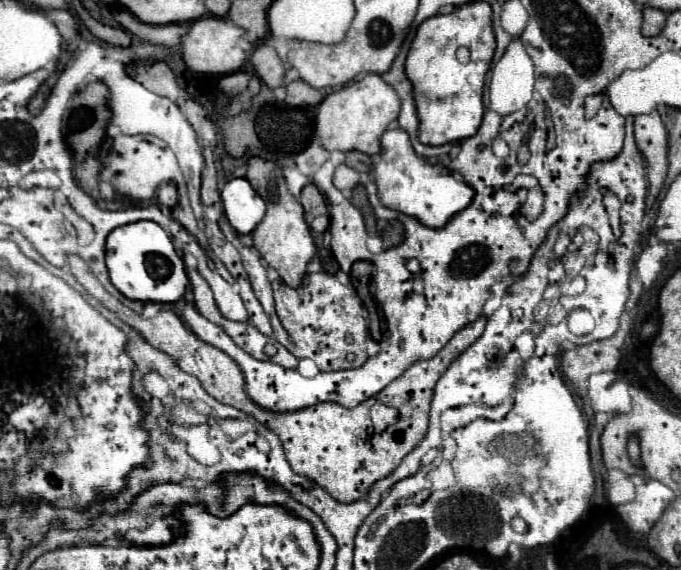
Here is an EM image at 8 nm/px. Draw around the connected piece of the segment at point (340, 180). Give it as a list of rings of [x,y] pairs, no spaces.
[[[338,165],[336,171],[334,171],[334,185],[340,189],[340,191],[348,191],[348,189],[354,189],[358,185],[358,171],[350,169],[348,165]]]

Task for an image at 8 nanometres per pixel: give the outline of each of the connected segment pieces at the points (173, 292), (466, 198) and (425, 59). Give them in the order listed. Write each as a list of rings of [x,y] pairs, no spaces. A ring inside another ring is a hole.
[[[138,221],[114,229],[106,239],[106,267],[114,287],[132,301],[176,303],[184,297],[188,275],[172,239],[154,221]]]
[[[392,129],[382,135],[380,155],[372,167],[372,175],[384,207],[416,217],[428,227],[444,227],[450,217],[468,207],[474,197],[474,191],[470,191],[464,181],[456,181],[448,169],[418,157],[410,145],[406,131],[402,129]]]
[[[474,1],[456,7],[448,15],[434,15],[420,23],[406,57],[406,77],[412,83],[412,97],[418,111],[418,139],[424,145],[456,143],[472,137],[482,121],[482,89],[496,49],[492,29],[492,7]],[[468,47],[470,61],[460,63],[456,51]]]

